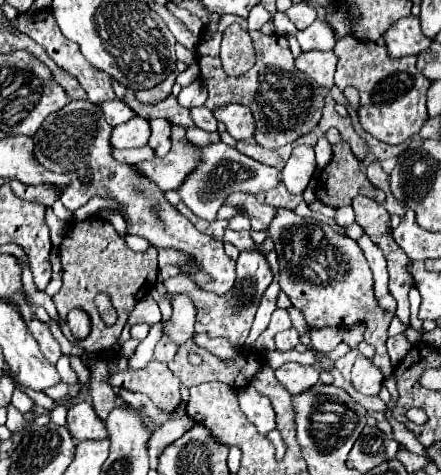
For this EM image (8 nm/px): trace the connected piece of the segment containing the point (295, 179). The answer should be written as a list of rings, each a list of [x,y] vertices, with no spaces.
[[[297,145],[281,171],[281,181],[291,193],[303,193],[315,173],[315,153],[309,145]]]

